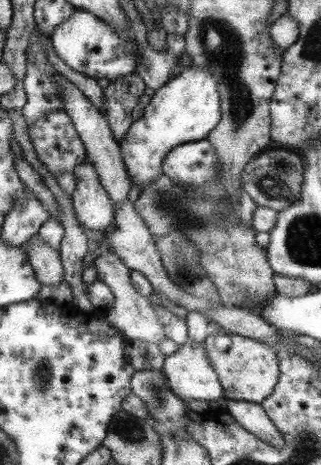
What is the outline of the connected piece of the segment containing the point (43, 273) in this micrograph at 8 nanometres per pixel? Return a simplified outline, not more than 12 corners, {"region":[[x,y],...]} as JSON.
{"region":[[33,235],[24,250],[41,285],[58,288],[60,253]]}

